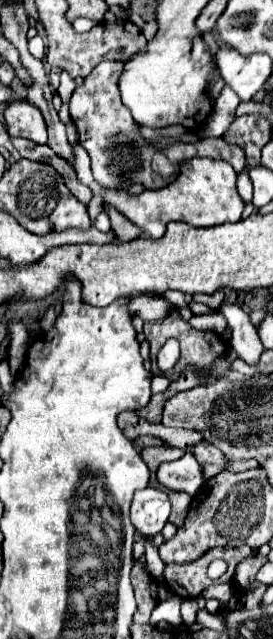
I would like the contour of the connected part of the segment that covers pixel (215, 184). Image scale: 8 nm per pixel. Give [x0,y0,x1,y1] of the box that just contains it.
[104,156,244,238]

